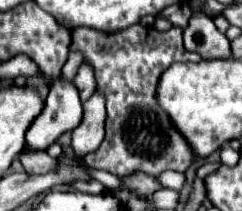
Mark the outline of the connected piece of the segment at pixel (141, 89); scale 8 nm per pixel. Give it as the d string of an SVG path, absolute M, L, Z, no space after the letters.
M135 24L115 34L105 34L93 28L71 30L71 52L81 52L83 62L91 64L95 72L97 90L107 100L105 140L101 146L87 154L83 160L89 168L107 170L115 176L129 176L133 172L145 172L159 176L165 170L185 172L193 164L193 154L181 134L173 128L169 116L157 108L155 86L165 68L175 60L199 62L201 56L187 52L183 46L183 30L173 26L167 32Z

